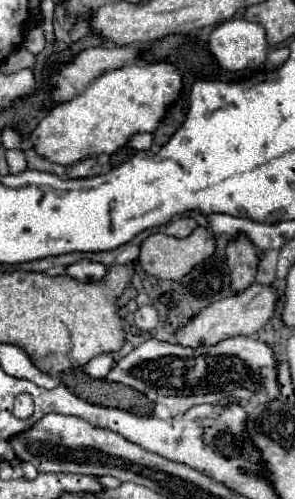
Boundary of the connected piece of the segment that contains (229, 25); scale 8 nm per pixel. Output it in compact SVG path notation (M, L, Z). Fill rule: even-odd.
M243 18L219 24L209 36L209 50L223 70L255 70L267 58L265 28Z

